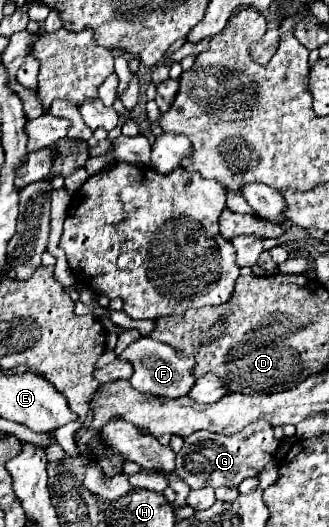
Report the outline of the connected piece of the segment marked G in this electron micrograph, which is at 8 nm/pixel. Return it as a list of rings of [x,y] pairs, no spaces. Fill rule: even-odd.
[[[257,420],[233,436],[199,430],[185,438],[183,448],[175,458],[175,474],[181,476],[193,490],[203,486],[237,488],[245,478],[257,476],[267,466],[267,462],[275,456],[277,446],[279,440],[273,436],[273,428],[265,420]]]

